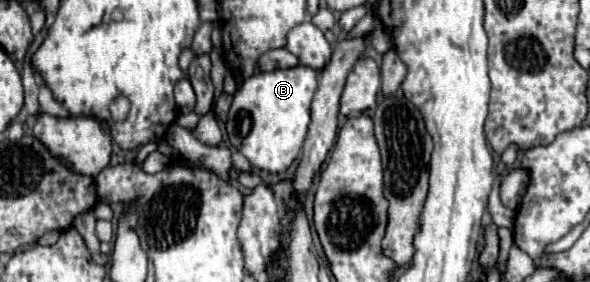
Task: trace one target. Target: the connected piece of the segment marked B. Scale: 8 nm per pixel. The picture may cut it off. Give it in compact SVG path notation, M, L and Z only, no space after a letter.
M294 66L288 70L256 72L242 82L234 94L228 112L228 138L242 152L252 166L266 172L286 172L298 158L304 134L310 124L310 102L318 88L318 72L308 66Z

